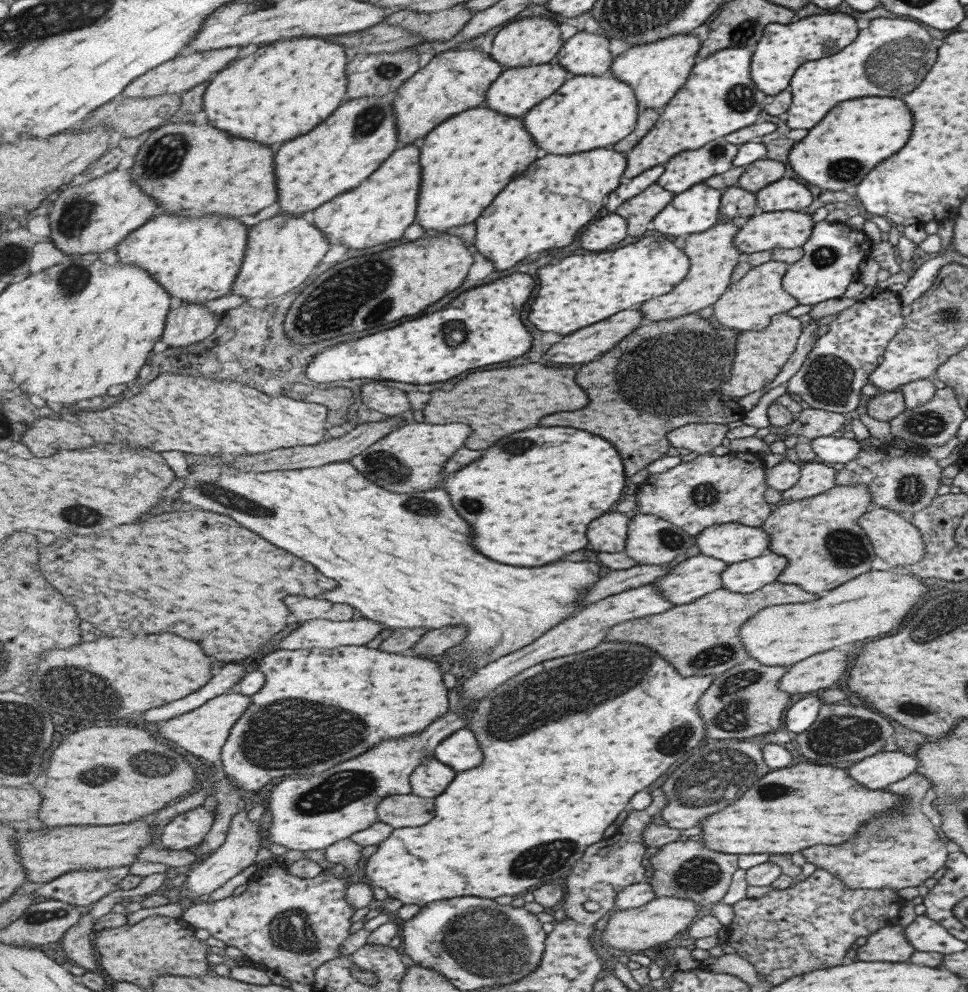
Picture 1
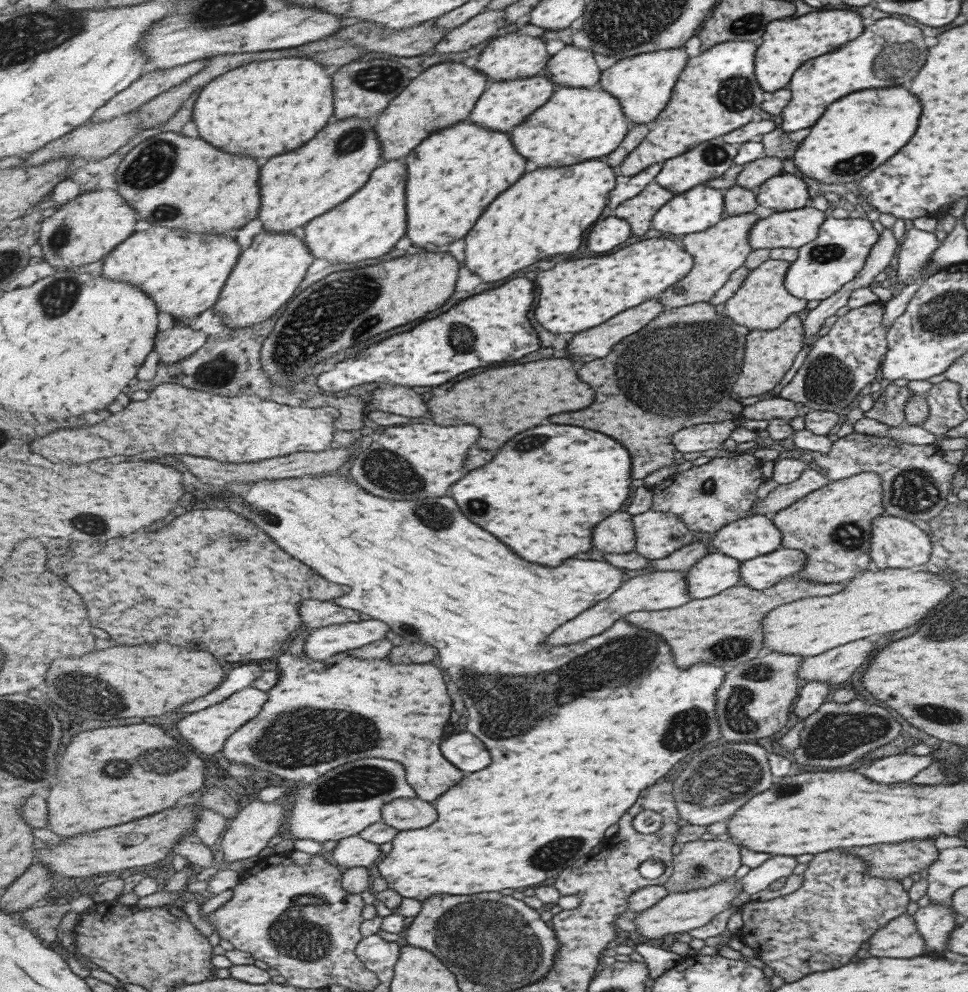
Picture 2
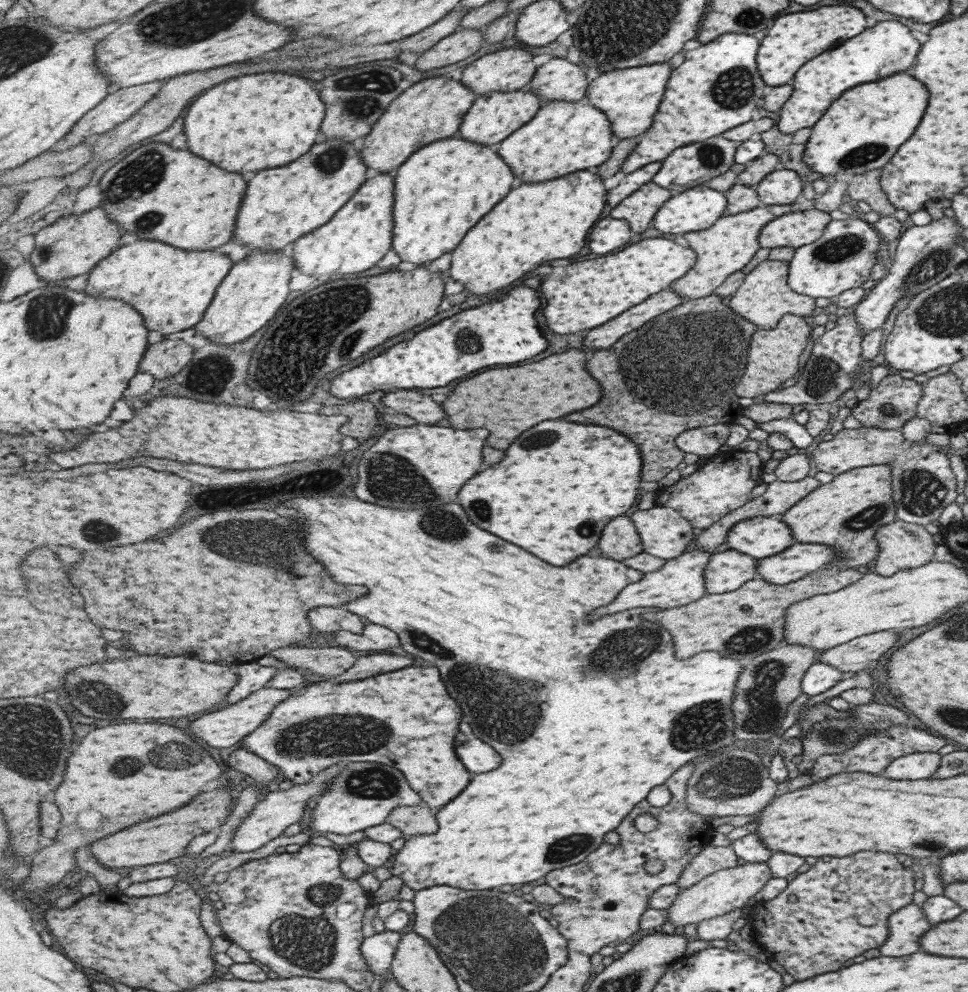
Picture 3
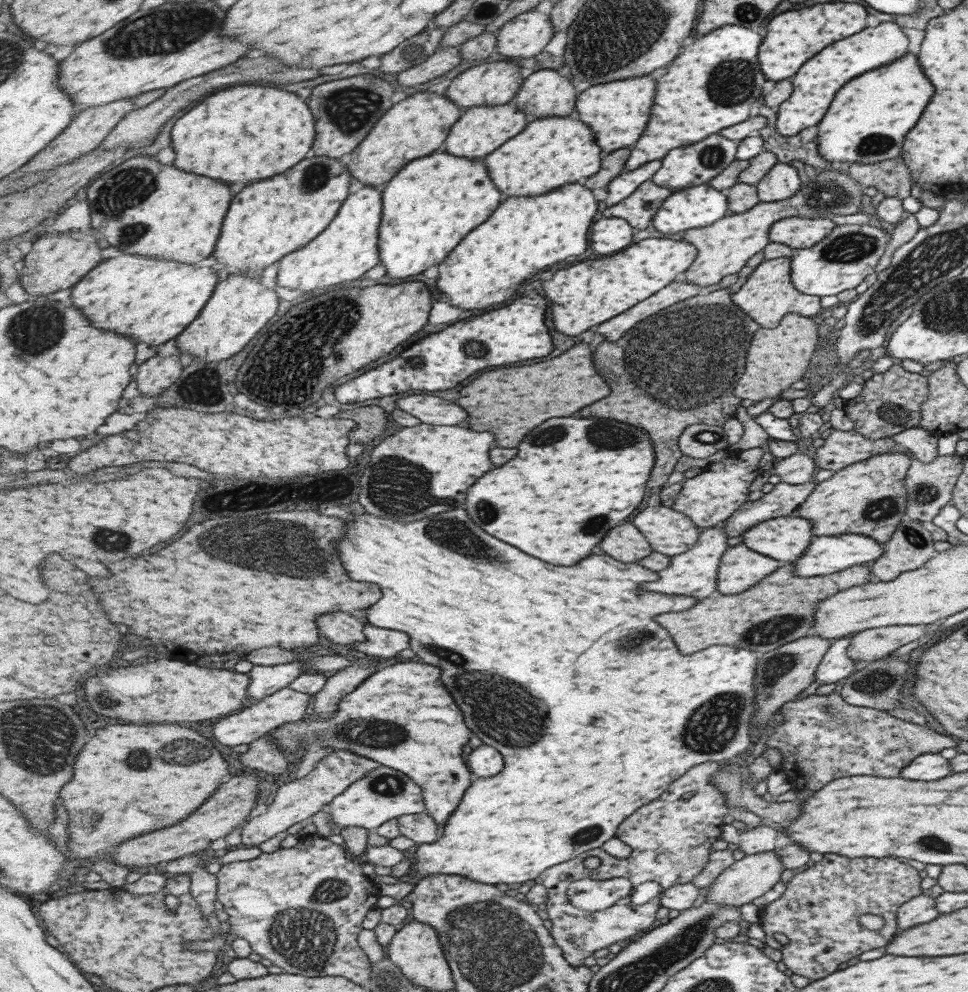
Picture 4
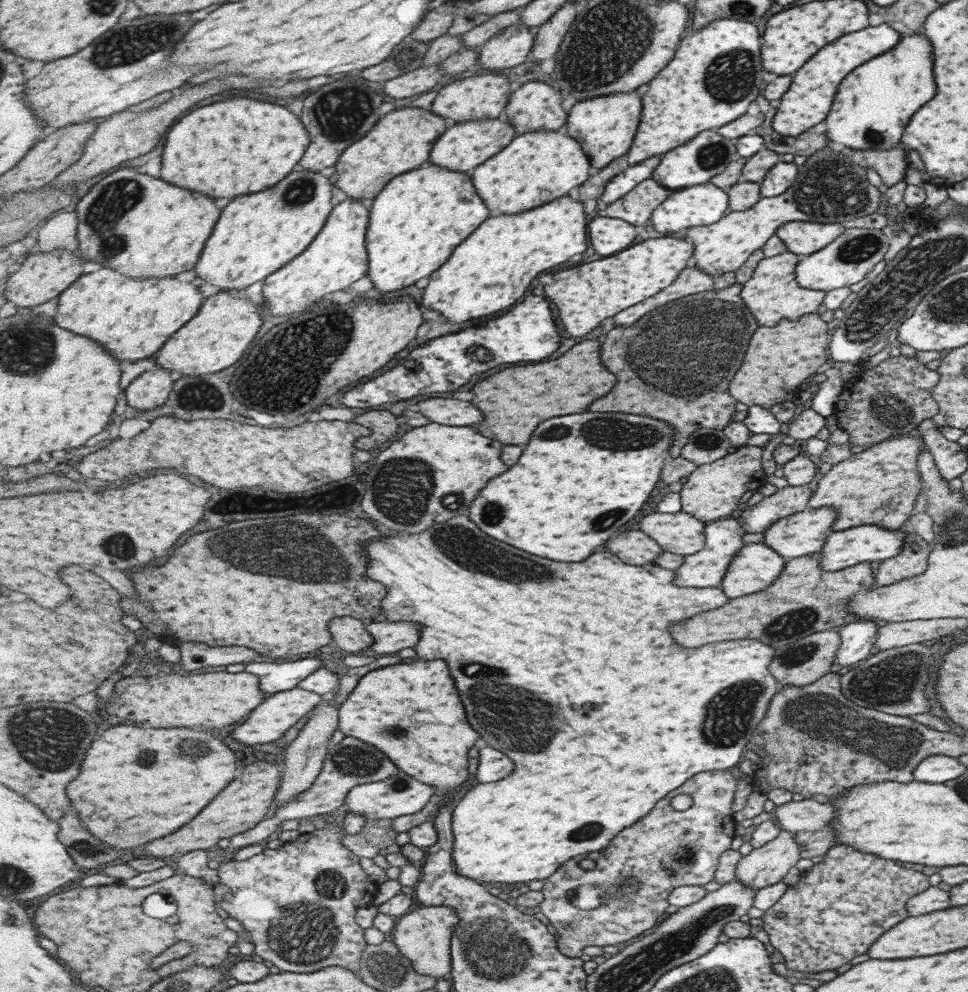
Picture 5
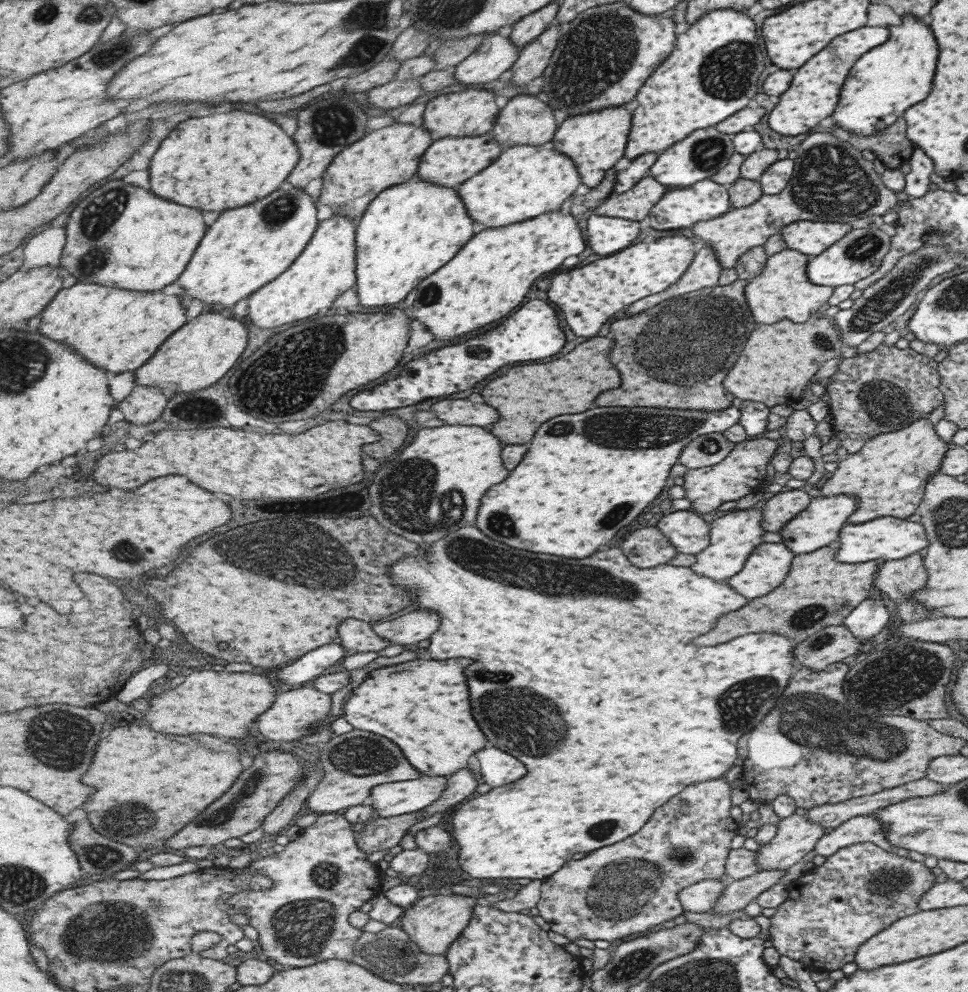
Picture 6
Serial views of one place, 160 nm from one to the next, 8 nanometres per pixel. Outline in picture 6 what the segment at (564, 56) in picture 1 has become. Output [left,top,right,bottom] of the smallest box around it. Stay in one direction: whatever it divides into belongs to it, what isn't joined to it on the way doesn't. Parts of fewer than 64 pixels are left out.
[491,95,557,151]

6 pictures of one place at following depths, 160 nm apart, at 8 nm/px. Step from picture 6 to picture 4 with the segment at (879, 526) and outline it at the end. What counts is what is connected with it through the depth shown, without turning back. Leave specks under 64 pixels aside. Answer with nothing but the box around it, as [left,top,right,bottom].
[791,534,881,577]

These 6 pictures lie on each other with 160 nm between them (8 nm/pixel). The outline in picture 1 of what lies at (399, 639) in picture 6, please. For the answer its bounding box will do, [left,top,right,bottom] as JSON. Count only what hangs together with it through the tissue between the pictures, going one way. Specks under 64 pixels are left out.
[281,618,384,648]

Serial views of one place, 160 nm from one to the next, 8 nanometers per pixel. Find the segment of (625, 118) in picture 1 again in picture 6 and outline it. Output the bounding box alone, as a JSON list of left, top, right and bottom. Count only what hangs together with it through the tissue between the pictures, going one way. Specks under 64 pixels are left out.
[457,144,581,229]

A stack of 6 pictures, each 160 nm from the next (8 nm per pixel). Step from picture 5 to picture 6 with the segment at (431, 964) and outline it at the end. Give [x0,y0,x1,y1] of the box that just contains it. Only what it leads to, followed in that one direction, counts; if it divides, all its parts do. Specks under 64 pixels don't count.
[400,894,480,956]

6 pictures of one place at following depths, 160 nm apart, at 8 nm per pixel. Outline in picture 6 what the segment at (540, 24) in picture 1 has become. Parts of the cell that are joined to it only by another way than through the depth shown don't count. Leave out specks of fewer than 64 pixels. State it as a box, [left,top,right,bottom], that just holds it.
[424,89,500,141]

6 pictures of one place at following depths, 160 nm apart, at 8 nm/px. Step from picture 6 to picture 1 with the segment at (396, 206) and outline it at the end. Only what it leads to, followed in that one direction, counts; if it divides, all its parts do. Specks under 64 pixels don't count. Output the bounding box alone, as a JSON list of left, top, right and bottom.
[417,105,540,233]

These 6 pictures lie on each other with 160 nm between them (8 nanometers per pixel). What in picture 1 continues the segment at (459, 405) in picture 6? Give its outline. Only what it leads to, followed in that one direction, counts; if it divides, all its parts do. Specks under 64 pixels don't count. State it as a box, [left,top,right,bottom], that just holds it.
[361,383,411,416]

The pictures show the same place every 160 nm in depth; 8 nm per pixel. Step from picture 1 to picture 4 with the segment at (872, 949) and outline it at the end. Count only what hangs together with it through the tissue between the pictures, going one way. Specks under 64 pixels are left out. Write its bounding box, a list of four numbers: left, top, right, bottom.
[896,892,937,930]

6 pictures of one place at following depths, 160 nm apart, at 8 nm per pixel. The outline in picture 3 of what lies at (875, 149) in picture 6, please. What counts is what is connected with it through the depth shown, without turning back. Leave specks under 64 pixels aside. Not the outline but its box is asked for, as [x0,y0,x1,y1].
[845,168,896,217]

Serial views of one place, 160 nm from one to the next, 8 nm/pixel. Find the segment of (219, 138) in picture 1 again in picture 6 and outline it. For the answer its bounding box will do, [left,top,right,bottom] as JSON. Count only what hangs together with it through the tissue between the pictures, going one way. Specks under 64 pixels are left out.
[60,178,208,292]

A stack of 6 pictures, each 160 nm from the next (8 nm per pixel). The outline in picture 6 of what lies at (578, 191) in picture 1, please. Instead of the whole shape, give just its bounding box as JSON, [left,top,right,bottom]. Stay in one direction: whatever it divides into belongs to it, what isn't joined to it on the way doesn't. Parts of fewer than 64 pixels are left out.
[411,211,587,340]

